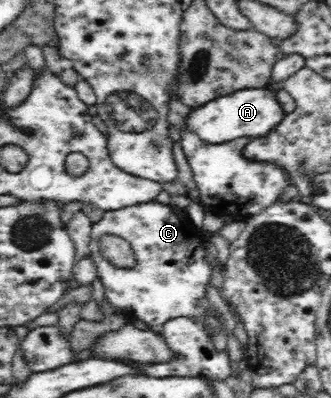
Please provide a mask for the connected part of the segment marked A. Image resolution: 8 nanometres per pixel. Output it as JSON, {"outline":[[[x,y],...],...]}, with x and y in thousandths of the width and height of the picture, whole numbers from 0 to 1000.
{"outline":[[[810,219],[728,224],[692,234],[683,244],[656,244],[610,269],[598,266],[598,274],[577,279],[574,294],[562,296],[559,319],[610,354],[668,362],[716,352],[722,344],[798,344],[846,312],[861,289],[828,226]]]}

